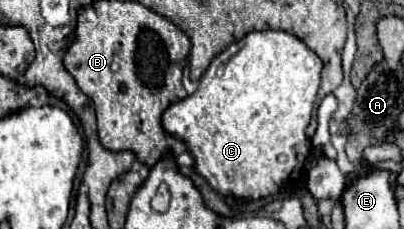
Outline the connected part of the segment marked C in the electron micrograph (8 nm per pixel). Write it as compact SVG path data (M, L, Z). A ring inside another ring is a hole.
M272 29L252 31L212 59L210 67L200 77L198 89L164 111L162 127L166 133L186 143L188 153L194 157L196 171L216 193L230 193L238 199L250 201L280 197L294 191L304 181L302 167L310 155L306 127L310 123L314 99L320 87L320 69L320 57L298 37Z

